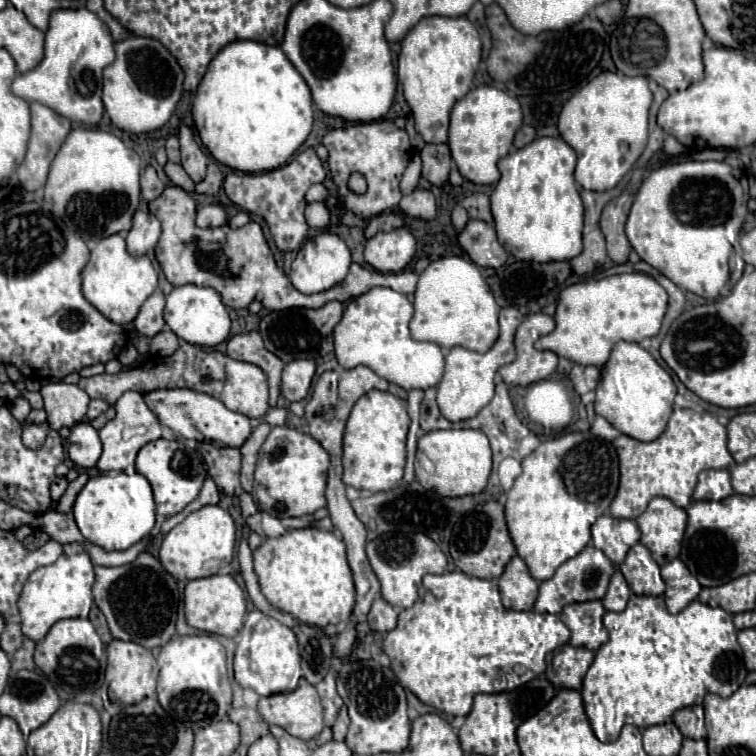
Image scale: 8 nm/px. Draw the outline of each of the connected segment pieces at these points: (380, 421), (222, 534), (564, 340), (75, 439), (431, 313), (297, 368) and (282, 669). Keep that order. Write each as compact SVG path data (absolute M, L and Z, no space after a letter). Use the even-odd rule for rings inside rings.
M371 390L353 406L345 438L343 438L343 482L347 486L383 492L401 482L405 468L405 438L409 430L409 416L403 402L391 392Z
M203 506L191 512L181 524L177 524L165 538L159 550L159 560L163 568L177 580L197 580L219 574L233 560L237 528L227 510L221 506Z
M631 272L601 280L577 282L561 290L555 310L555 330L535 342L537 350L551 350L575 364L603 366L615 342L641 342L659 332L667 310L667 292L655 278Z
M79 422L71 428L69 458L75 466L93 468L101 456L101 440L97 430L89 422Z
M445 256L431 262L419 276L413 304L415 316L409 328L415 340L435 342L443 348L463 346L487 352L499 336L499 306L477 266L461 256Z
M299 359L289 362L283 368L281 396L289 402L303 400L311 388L311 380L316 372L316 363L311 359Z
M251 610L247 614L247 622L237 636L235 650L235 680L241 688L251 688L259 696L273 696L279 692L291 692L297 688L301 678L301 656L297 636L283 626L279 620L263 614L261 610Z

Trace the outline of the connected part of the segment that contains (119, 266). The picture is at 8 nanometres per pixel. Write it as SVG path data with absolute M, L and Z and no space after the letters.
M119 234L103 238L91 252L91 260L83 270L83 294L85 298L111 322L127 326L137 316L143 302L157 288L157 270L147 256L131 256L125 250L125 240Z

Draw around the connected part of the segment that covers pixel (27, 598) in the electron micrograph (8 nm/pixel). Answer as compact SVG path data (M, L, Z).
M71 542L63 546L63 554L55 564L37 568L29 580L23 586L21 598L19 598L19 616L21 616L21 632L39 642L45 638L47 630L63 618L81 618L89 612L93 604L93 588L95 584L95 572L93 562L79 542Z

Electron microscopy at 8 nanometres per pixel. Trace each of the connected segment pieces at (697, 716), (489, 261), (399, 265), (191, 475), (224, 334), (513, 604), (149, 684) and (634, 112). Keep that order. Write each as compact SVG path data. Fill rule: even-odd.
M702 705L681 708L675 712L673 722L685 738L703 739L706 737L705 714Z
M469 220L457 240L469 258L479 266L499 268L507 260L507 252L497 242L495 228L481 220Z
M407 228L379 232L367 240L363 256L379 272L401 272L415 256L415 238Z
M159 438L155 442L149 442L139 450L135 466L137 466L137 472L149 480L153 488L155 504L157 504L157 514L161 516L173 516L181 512L189 502L193 502L199 496L203 482L207 478L203 458L199 456L195 444L183 442L183 440Z
M193 284L177 286L167 296L165 322L181 340L185 340L189 344L205 346L205 348L213 348L213 346L221 344L223 340L229 338L229 332L231 332L231 320L229 320L227 308L223 306L219 294L211 288L199 288Z
M515 556L499 576L499 590L503 606L509 610L533 610L539 594L539 584L535 578L531 578L527 564Z
M113 640L107 646L107 672L105 672L105 682L109 686L109 698L117 704L135 704L141 702L145 696L157 696L157 678L159 678L159 668L155 665L155 658L151 650L135 644L135 642Z
M615 72L599 74L567 100L567 104L559 114L557 126L559 126L561 138L577 152L579 160L575 168L575 180L585 190L597 190L597 192L611 190L633 168L633 164L639 160L647 144L647 116L649 116L651 102L653 102L653 94L649 90L647 78L643 76L629 78L625 74L615 74Z

